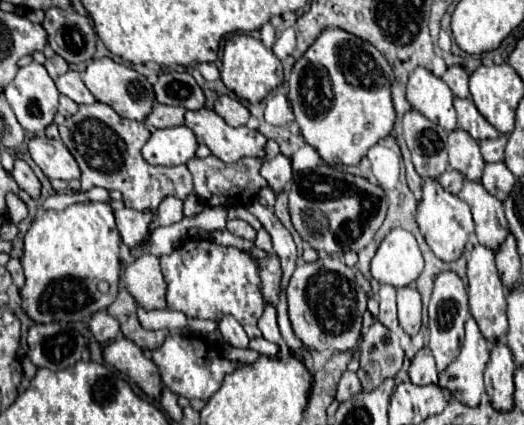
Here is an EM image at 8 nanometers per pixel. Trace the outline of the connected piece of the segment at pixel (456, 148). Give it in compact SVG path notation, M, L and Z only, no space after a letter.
M455 128L449 134L449 164L463 172L467 180L481 180L485 160L479 150L479 140L475 140L469 132L463 132L463 128Z

